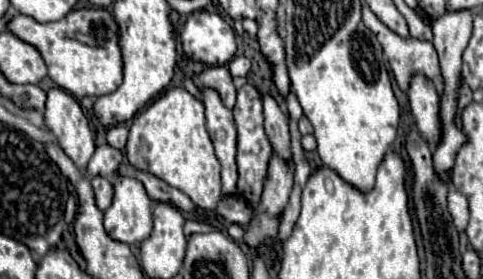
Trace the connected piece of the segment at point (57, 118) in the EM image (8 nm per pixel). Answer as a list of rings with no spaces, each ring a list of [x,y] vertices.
[[[61,88],[49,90],[45,106],[45,124],[55,134],[63,152],[75,162],[79,170],[85,172],[95,152],[95,142],[79,102]]]

